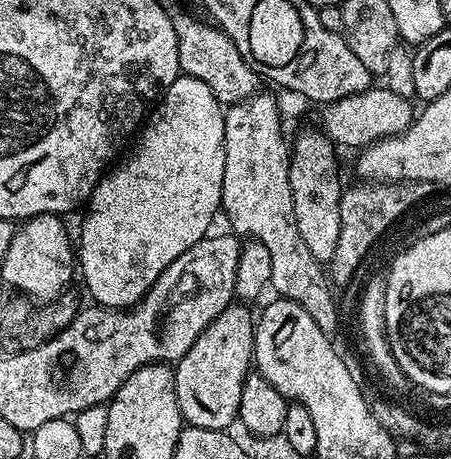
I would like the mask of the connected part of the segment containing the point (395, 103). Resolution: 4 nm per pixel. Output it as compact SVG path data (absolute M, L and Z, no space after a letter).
M373 87L346 95L337 101L327 102L320 113L319 128L332 140L337 147L345 145L348 149L363 150L375 141L381 141L383 137L393 137L403 133L414 120L413 102L407 97L395 94L387 87Z

